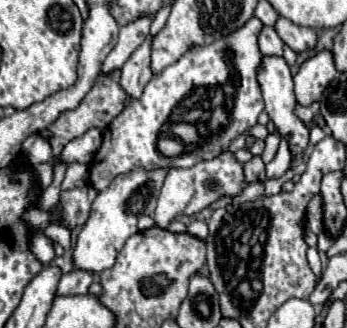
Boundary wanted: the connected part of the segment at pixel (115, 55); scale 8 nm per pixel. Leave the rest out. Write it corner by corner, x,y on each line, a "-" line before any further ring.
142,18
142,20
136,20
134,24
120,28
118,44
106,56
106,60
102,64
102,74
110,74
110,72
120,70
124,66
124,62
132,56
132,52
146,40
150,24
152,24
150,18

